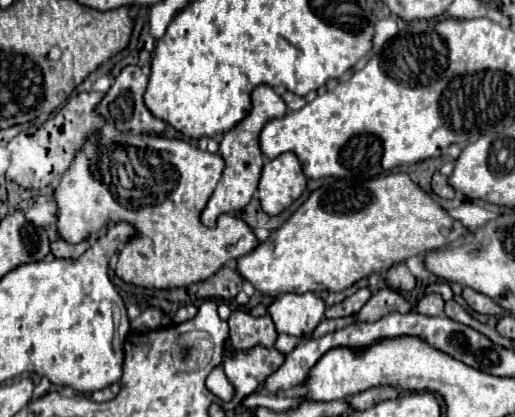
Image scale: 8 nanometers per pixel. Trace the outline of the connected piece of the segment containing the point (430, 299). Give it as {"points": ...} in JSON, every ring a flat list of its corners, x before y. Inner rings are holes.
{"points":[[428,294,420,302,416,302,412,310,418,314,426,314,426,316,440,316,444,310,444,300,438,294]]}

